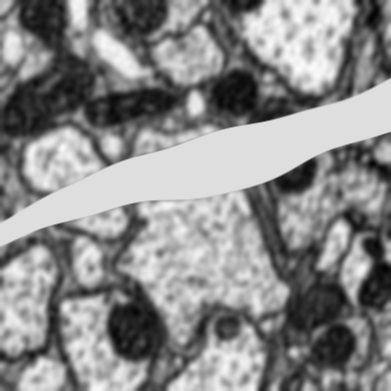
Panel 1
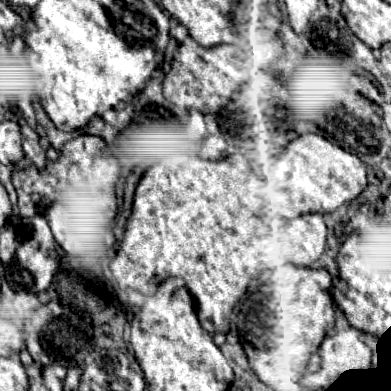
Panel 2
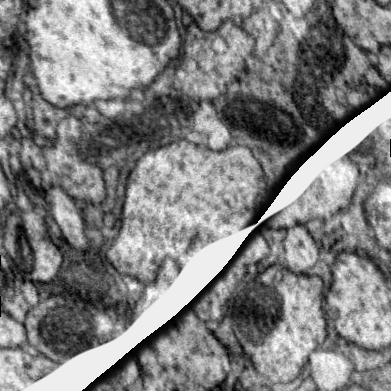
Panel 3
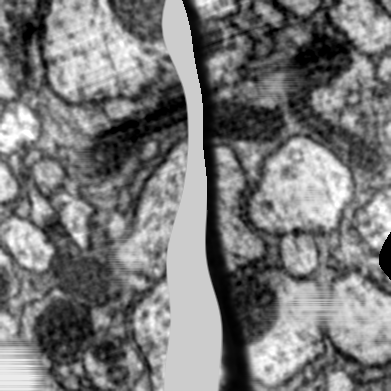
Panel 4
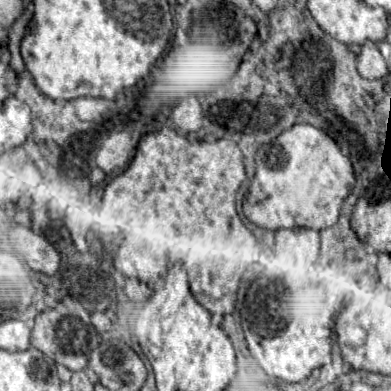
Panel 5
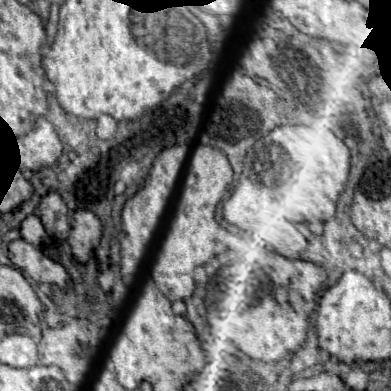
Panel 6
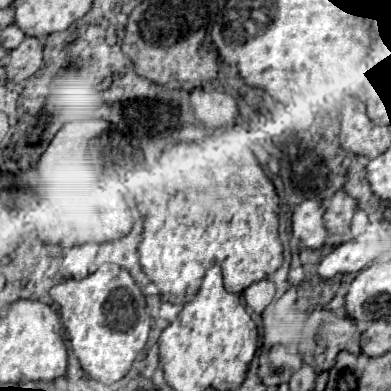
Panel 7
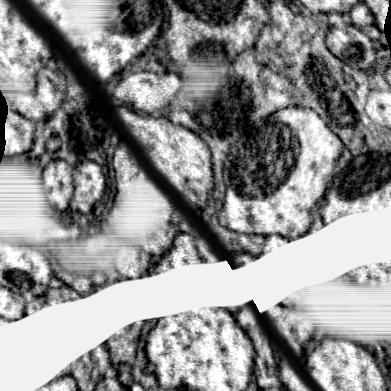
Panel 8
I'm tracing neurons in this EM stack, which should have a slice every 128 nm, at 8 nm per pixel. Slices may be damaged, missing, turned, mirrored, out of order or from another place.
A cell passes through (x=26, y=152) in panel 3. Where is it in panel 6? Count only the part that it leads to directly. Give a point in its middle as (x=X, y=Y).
(x=56, y=214)

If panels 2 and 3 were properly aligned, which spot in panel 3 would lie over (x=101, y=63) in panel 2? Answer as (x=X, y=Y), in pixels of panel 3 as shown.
(x=103, y=56)

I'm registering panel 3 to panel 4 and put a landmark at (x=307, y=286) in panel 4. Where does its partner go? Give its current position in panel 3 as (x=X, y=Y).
(x=309, y=281)

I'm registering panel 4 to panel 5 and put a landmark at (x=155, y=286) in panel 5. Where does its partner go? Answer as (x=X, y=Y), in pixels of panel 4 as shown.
(x=155, y=278)

